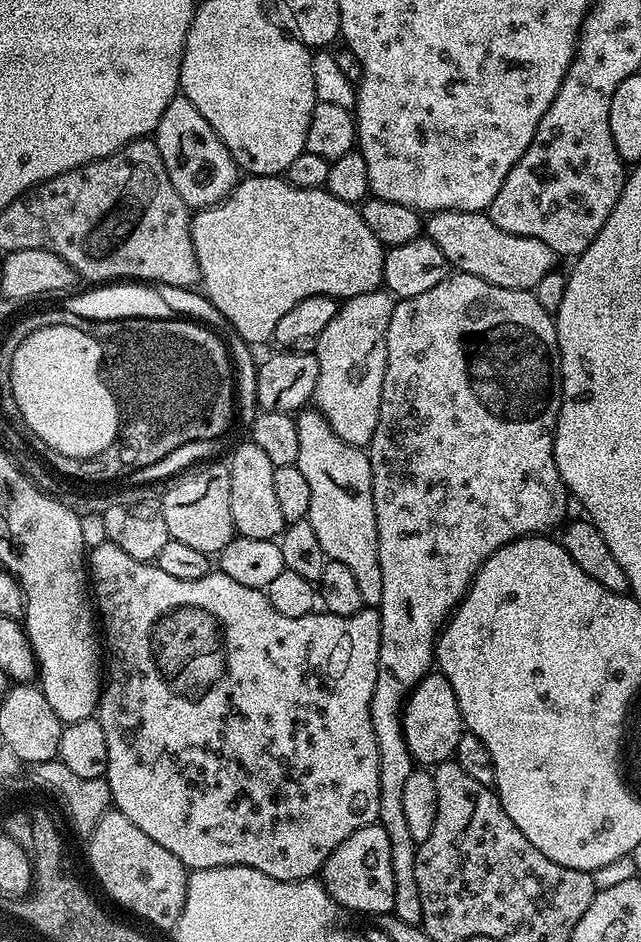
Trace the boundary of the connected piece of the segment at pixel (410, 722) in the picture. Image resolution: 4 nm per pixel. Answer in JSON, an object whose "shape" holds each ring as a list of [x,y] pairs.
{"shape":[[[439,670],[429,671],[412,687],[412,693],[404,701],[400,717],[406,746],[413,761],[420,766],[435,766],[443,760],[455,757],[458,738],[466,731],[464,719],[458,710],[458,698],[454,698],[454,686]]]}

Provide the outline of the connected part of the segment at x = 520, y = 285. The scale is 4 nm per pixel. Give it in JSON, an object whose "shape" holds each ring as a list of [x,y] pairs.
{"shape":[[[457,208],[433,212],[426,220],[426,235],[434,242],[434,246],[438,246],[438,250],[442,250],[442,254],[446,254],[449,265],[455,271],[474,274],[474,278],[482,278],[494,286],[510,290],[527,292],[536,289],[538,282],[542,282],[542,278],[550,274],[558,263],[556,252],[550,250],[546,242],[538,242],[538,238],[522,238],[518,234],[506,234],[499,226],[494,226],[494,222],[484,212],[463,212]]]}

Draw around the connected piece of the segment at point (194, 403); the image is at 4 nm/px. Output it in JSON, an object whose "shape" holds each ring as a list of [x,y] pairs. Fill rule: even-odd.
{"shape":[[[139,316],[136,320],[93,320],[83,325],[98,348],[98,360],[106,358],[106,366],[98,376],[102,380],[104,374],[106,386],[120,402],[120,428],[114,428],[114,442],[95,457],[100,464],[98,475],[128,474],[135,468],[150,466],[186,443],[223,437],[231,426],[237,403],[228,345],[211,327],[187,319],[147,320]]]}

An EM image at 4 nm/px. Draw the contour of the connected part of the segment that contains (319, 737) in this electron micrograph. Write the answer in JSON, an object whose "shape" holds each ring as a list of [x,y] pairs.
{"shape":[[[104,538],[101,541],[101,544],[96,544],[93,548],[91,545],[86,556],[86,567],[90,577],[90,592],[94,597],[94,608],[102,621],[102,644],[106,649],[106,679],[102,684],[98,719],[102,726],[102,734],[106,734],[106,754],[108,755],[106,779],[112,791],[115,811],[126,814],[126,818],[130,818],[130,822],[134,822],[134,826],[138,826],[142,834],[150,834],[150,838],[154,838],[158,846],[170,850],[170,854],[174,854],[174,858],[181,860],[185,868],[189,870],[246,866],[254,870],[262,870],[262,874],[270,874],[270,878],[279,880],[307,880],[315,877],[323,869],[326,858],[330,858],[330,854],[334,854],[334,850],[338,850],[338,846],[342,846],[342,842],[346,842],[346,838],[354,834],[354,830],[367,824],[377,823],[380,818],[380,755],[378,754],[378,742],[374,738],[374,722],[370,716],[370,702],[374,698],[374,682],[378,678],[379,611],[375,607],[364,606],[352,616],[335,616],[325,610],[313,610],[304,617],[286,618],[285,615],[274,610],[264,590],[242,586],[242,582],[234,582],[234,578],[230,578],[224,572],[213,570],[207,572],[202,578],[194,578],[194,582],[182,582],[182,578],[170,578],[170,574],[165,574],[154,562],[144,563],[135,560],[109,539]]]}

